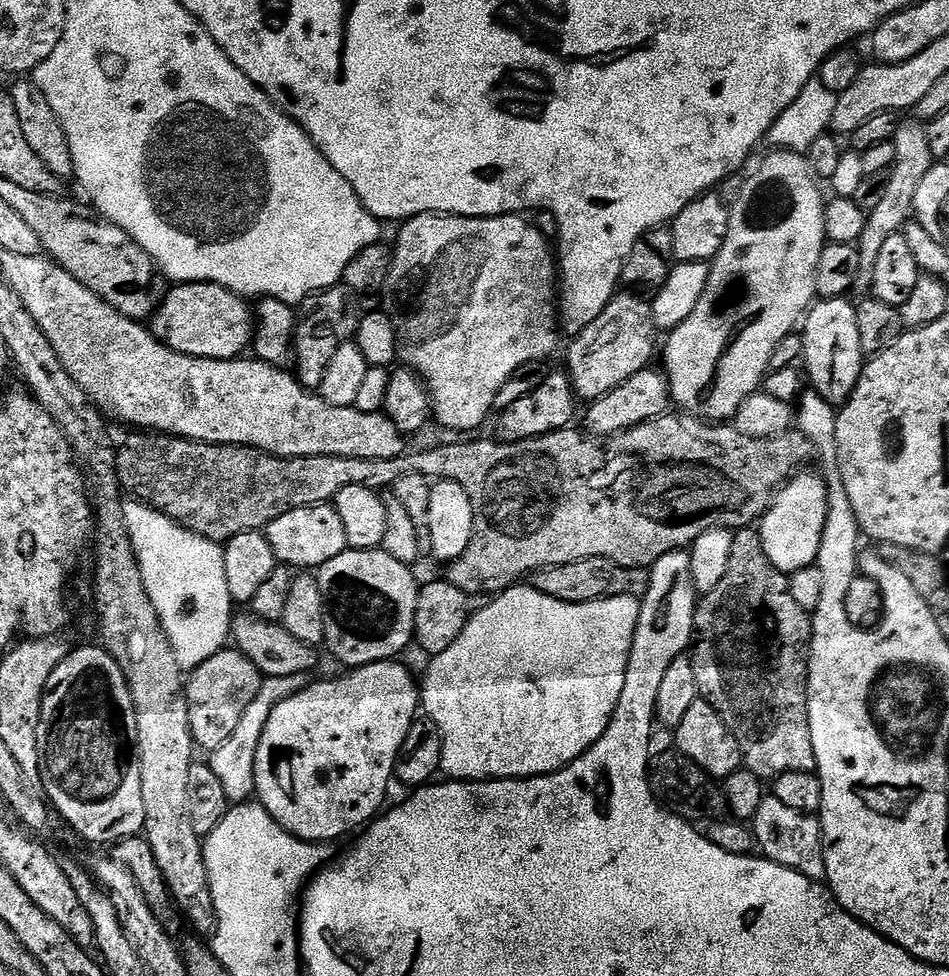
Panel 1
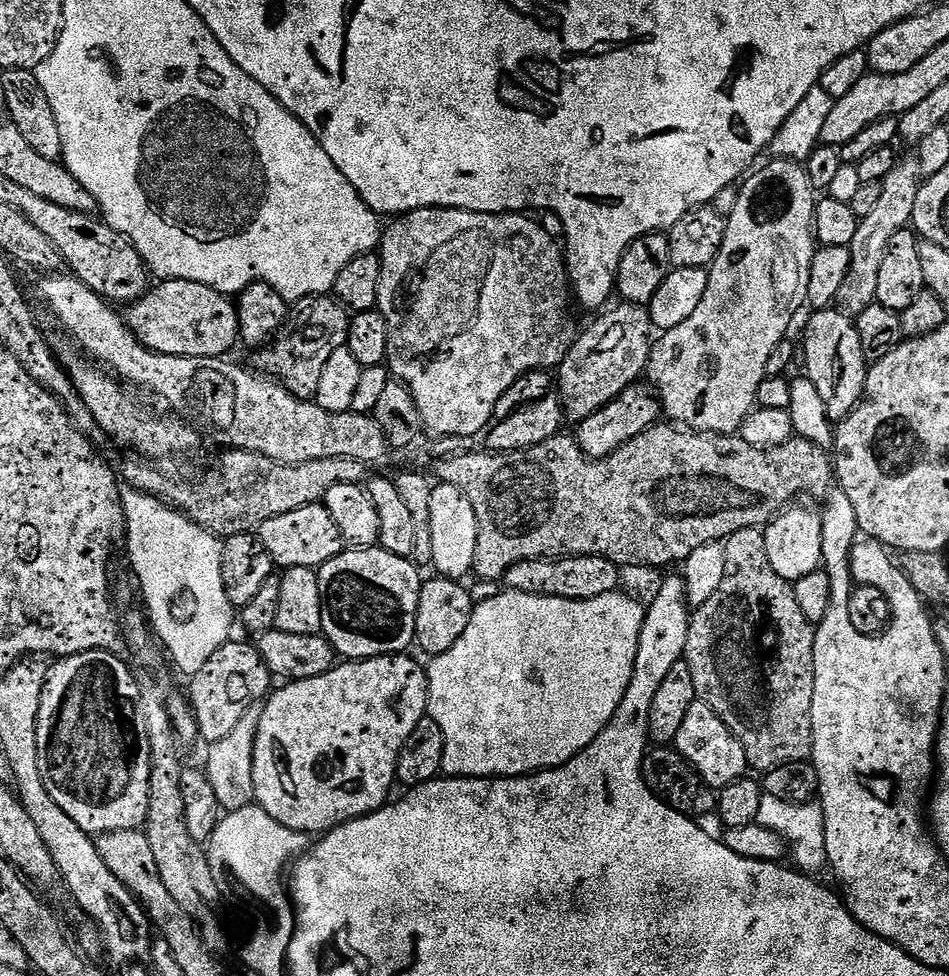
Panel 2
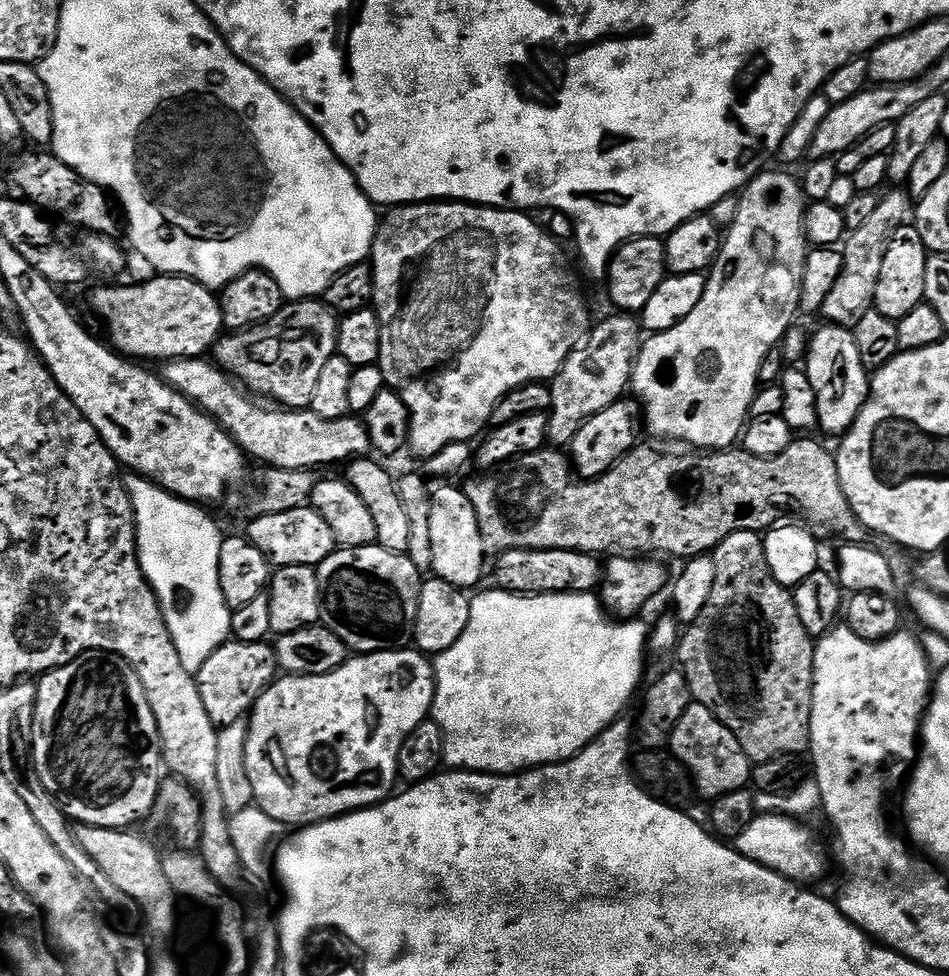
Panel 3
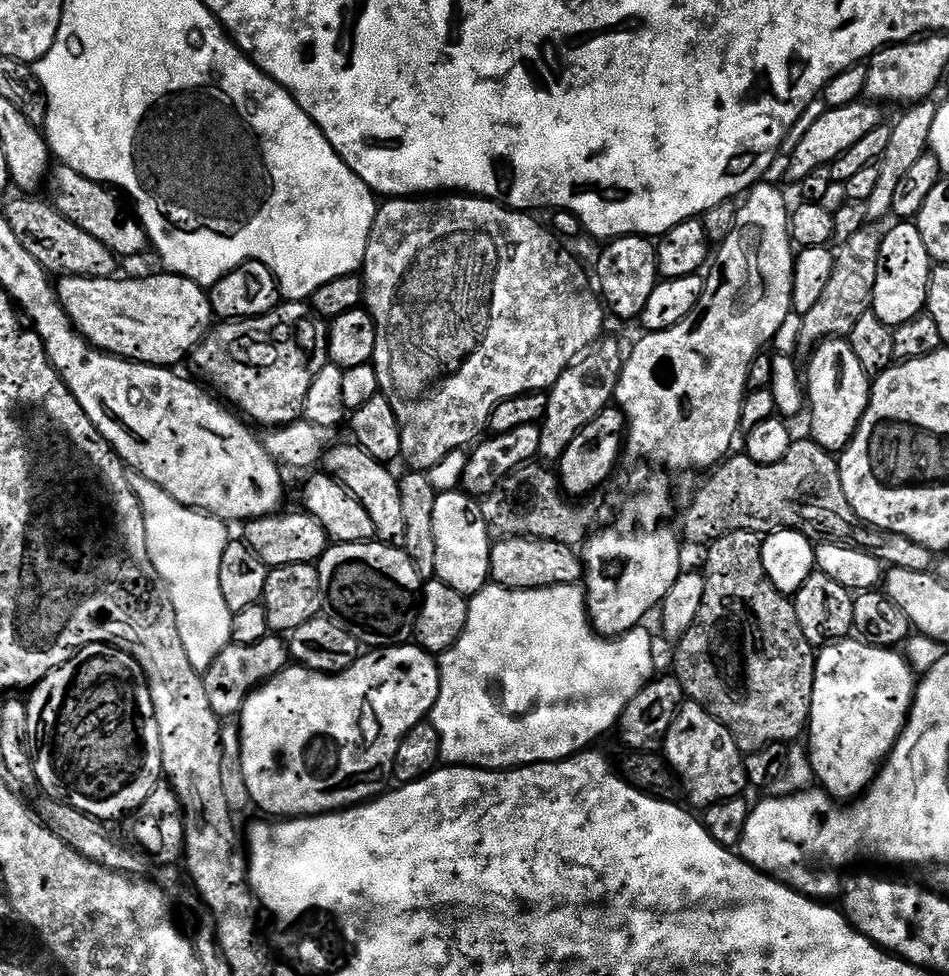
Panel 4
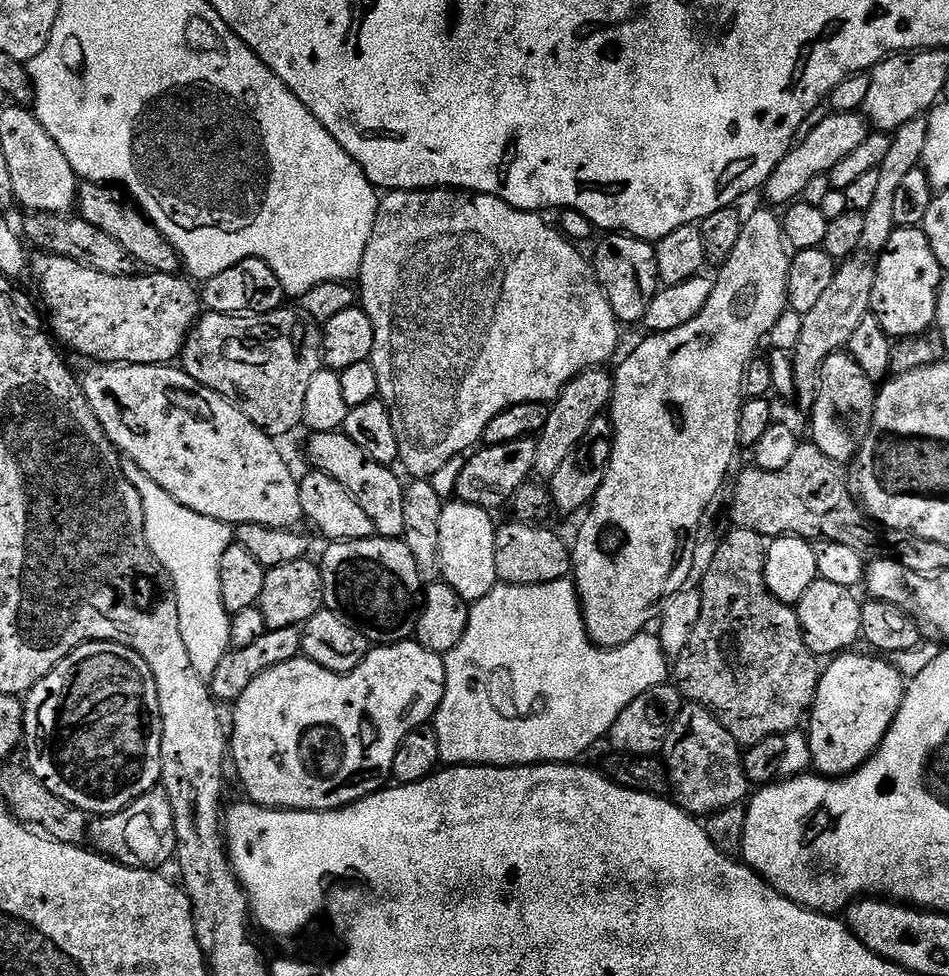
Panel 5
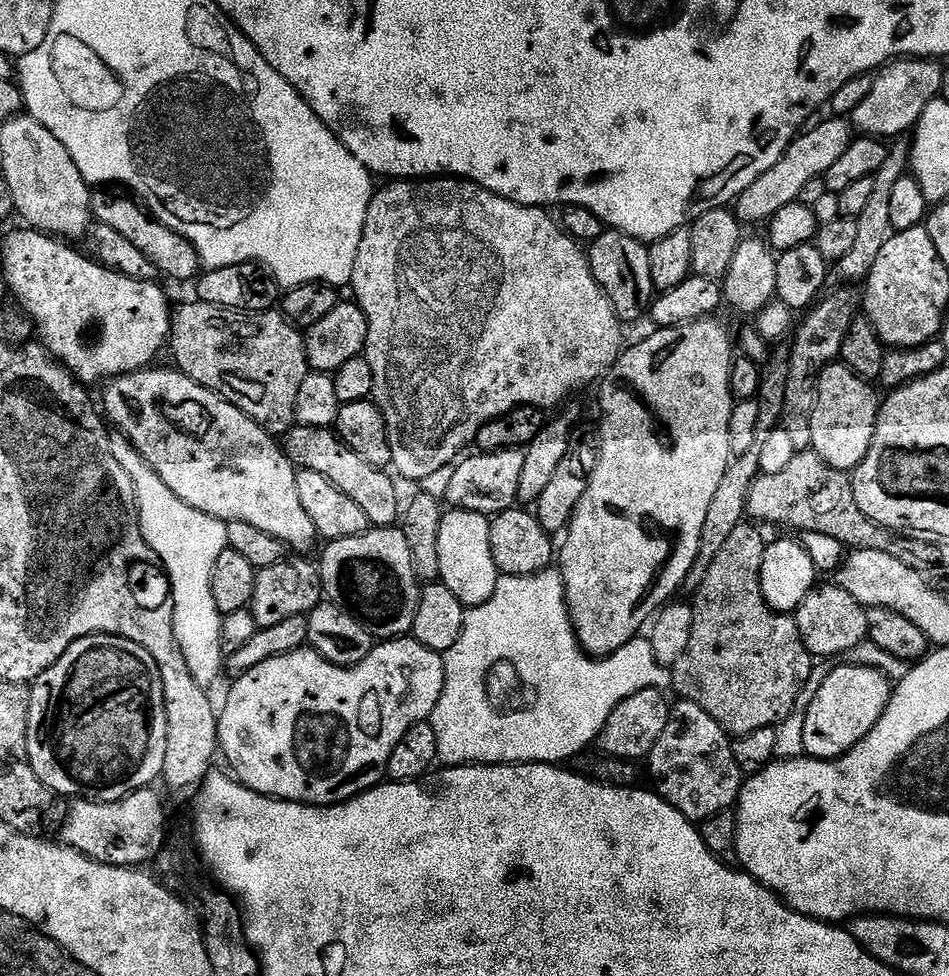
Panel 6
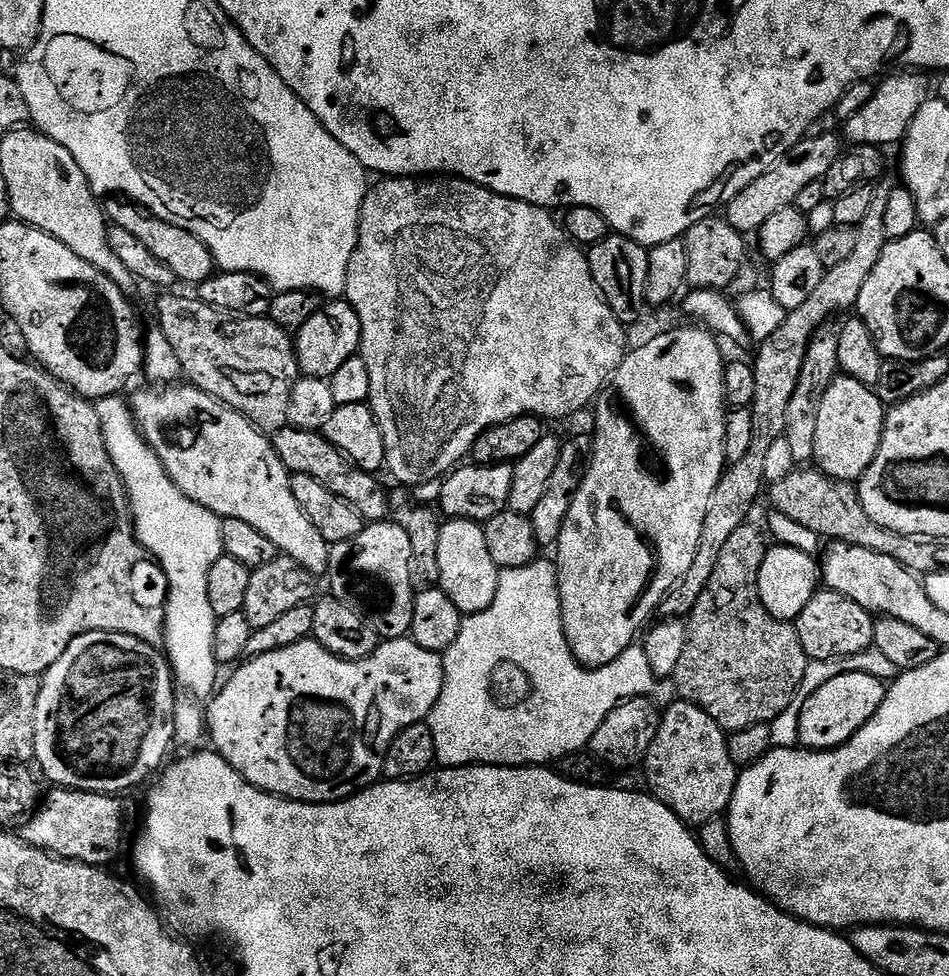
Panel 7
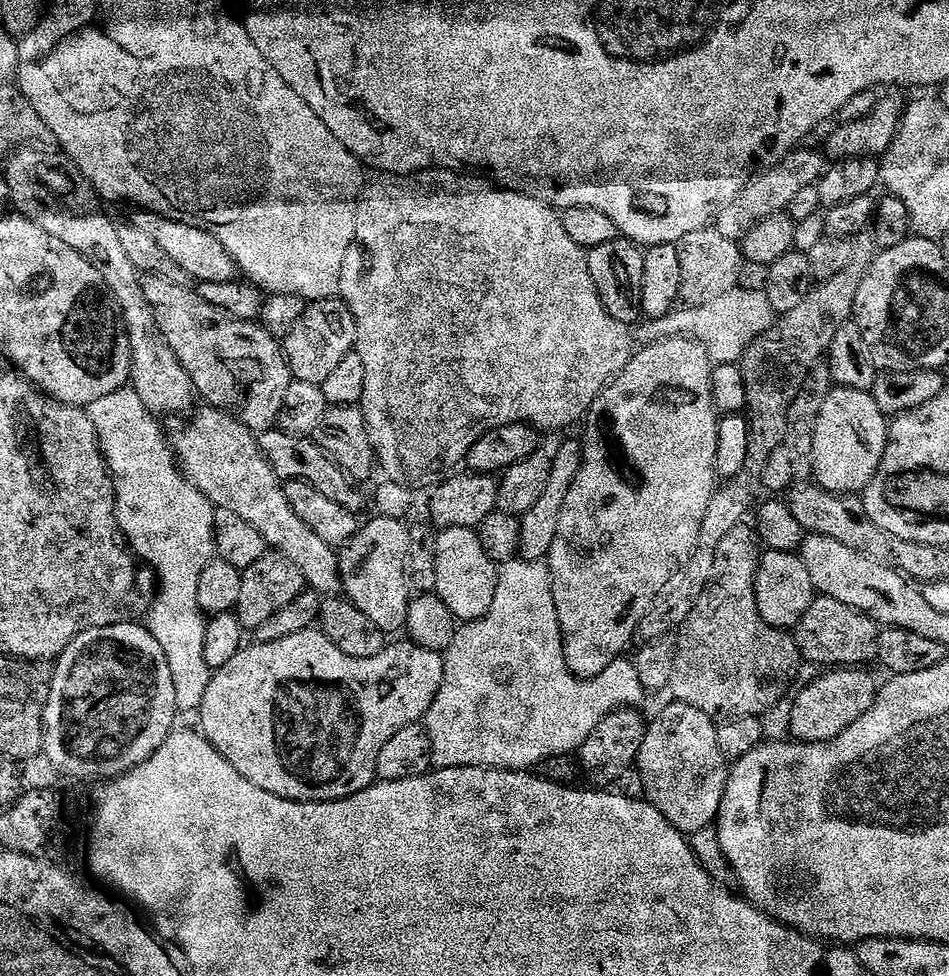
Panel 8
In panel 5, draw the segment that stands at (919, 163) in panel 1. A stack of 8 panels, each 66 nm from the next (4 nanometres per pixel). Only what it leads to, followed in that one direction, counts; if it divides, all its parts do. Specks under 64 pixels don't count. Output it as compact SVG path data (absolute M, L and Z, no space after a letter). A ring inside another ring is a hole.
M857 254L841 263L836 269L830 286L822 293L822 299L806 315L802 316L802 330L798 342L790 353L793 366L794 400L800 403L804 414L811 413L816 401L816 388L820 385L820 371L824 360L836 352L844 352L854 330L872 310L875 263L867 255Z

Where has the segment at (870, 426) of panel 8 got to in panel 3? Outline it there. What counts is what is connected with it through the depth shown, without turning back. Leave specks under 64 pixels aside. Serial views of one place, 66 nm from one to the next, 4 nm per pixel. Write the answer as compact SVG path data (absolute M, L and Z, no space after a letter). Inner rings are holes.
M825 323L823 327L811 333L806 373L816 395L816 423L819 430L840 438L852 429L862 406L868 401L870 374L862 366L858 342L854 342L851 331L836 324Z

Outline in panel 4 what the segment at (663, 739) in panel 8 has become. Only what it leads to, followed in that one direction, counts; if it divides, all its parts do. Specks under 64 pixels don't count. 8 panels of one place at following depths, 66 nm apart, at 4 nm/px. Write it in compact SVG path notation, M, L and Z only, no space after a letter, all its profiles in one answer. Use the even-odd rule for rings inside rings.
M685 702L681 706L674 726L670 726L664 739L662 755L675 772L683 795L688 795L687 803L693 809L703 810L735 796L744 796L744 788L749 787L744 756L734 742L732 731L700 704Z

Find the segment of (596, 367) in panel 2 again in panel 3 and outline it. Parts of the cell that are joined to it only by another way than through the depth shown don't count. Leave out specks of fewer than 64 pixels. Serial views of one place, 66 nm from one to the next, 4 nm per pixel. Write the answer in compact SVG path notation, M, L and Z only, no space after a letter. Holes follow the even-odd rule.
M612 315L616 316L602 321L601 324L599 321L591 329L587 341L572 352L570 358L566 358L562 370L551 381L552 407L547 413L549 445L571 445L574 434L582 430L587 420L594 418L598 410L606 410L606 406L621 399L629 391L632 365L636 362L642 343L642 328L631 315Z

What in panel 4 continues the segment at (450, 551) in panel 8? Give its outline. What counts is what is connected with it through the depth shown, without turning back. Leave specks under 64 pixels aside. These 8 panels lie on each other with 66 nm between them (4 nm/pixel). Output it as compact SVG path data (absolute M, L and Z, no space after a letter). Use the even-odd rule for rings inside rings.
M463 490L441 491L434 502L435 579L450 586L450 590L458 590L458 594L465 598L482 591L490 580L490 554L494 540L480 506L477 497Z

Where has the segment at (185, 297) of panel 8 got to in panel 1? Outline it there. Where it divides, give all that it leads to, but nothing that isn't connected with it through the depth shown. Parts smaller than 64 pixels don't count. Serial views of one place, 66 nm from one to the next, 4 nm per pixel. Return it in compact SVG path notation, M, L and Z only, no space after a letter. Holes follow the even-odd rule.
M337 286L309 296L299 309L294 337L294 372L304 388L319 389L322 377L326 375L326 366L330 366L330 358L334 358L334 350L338 350L340 343L355 337L362 315L362 308L356 303L357 297L351 290Z

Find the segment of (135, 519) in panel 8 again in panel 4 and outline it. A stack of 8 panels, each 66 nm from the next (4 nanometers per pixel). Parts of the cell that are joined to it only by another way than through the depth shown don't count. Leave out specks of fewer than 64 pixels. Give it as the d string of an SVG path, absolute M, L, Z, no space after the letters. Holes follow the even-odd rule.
M135 470L128 472L128 481L144 511L150 562L154 562L154 570L158 570L168 586L182 646L186 646L190 666L203 674L225 646L232 643L232 612L226 606L226 598L222 598L218 582L222 554L230 542L229 525L216 516L182 506Z

